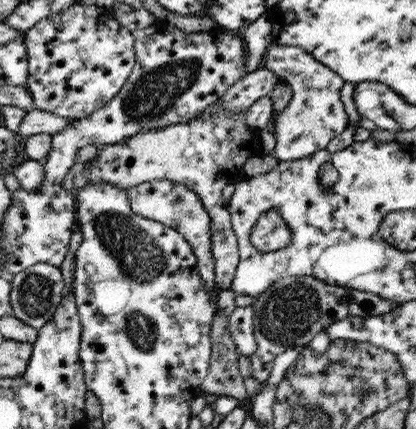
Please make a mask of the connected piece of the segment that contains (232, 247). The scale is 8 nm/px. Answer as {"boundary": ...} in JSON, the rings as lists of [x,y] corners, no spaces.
{"boundary":[[[219,100],[215,104],[209,105],[199,116],[196,116],[194,120],[189,122],[170,124],[146,131],[142,130],[136,132],[136,135],[133,135],[131,139],[105,145],[97,153],[98,157],[85,174],[88,177],[87,183],[109,183],[114,187],[126,190],[140,183],[158,179],[175,181],[176,183],[187,185],[188,189],[194,189],[199,194],[199,197],[202,198],[202,202],[211,216],[211,245],[214,247],[215,256],[215,282],[220,290],[224,290],[230,289],[235,279],[239,245],[236,245],[237,235],[234,225],[230,223],[231,212],[229,209],[226,209],[226,205],[220,205],[222,203],[222,189],[228,183],[228,175],[236,175],[238,173],[234,169],[242,169],[249,157],[263,155],[264,153],[260,146],[260,130],[248,127],[245,120],[247,119],[246,111],[240,110],[233,114],[221,111],[223,111],[223,104]]]}

